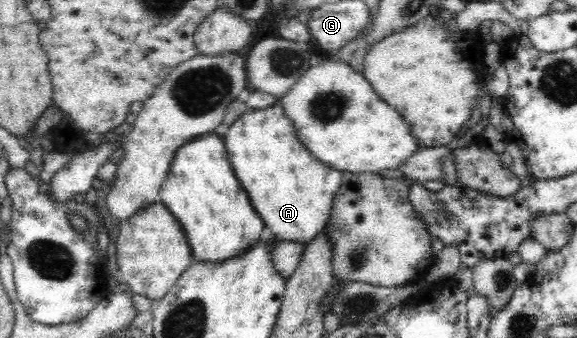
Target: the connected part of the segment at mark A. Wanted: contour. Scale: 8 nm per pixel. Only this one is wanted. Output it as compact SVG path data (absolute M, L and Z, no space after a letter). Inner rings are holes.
M280 101L265 110L245 111L222 141L233 174L264 222L266 234L279 241L306 244L325 229L343 172L323 164L300 143Z

